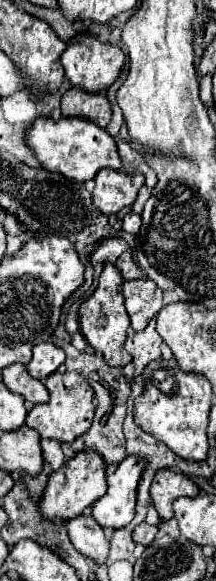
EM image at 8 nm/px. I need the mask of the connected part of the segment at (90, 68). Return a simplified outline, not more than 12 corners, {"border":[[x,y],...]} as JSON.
{"border":[[94,35],[68,43],[60,61],[68,81],[102,93],[126,55]]}

